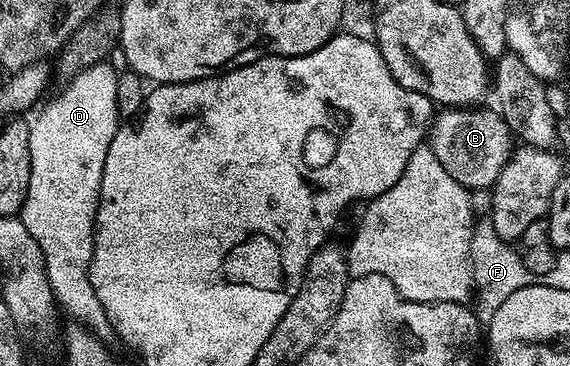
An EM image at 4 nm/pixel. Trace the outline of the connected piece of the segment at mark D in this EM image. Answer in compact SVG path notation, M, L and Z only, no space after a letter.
M108 61L90 65L69 78L63 85L64 92L53 103L43 104L44 112L30 123L30 185L26 193L24 208L18 218L30 229L30 237L38 241L38 249L44 254L46 277L50 281L50 289L54 293L57 304L72 314L77 323L83 323L93 335L108 341L114 332L106 313L102 309L102 301L94 293L94 285L90 285L90 261L92 260L92 237L96 229L96 207L100 203L100 182L102 169L106 165L106 153L110 149L110 141L114 141L114 133L121 122L119 109L116 107L118 71Z

